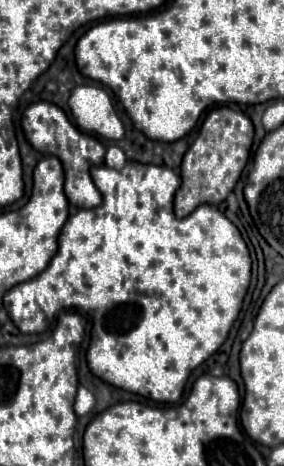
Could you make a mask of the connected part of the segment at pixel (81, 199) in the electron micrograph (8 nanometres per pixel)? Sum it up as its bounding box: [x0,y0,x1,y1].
[22,102,106,208]

